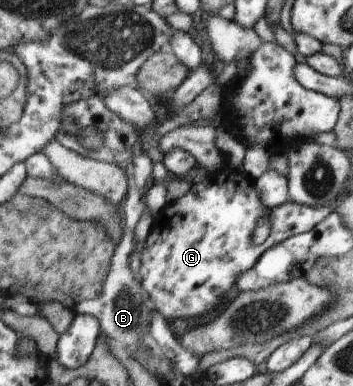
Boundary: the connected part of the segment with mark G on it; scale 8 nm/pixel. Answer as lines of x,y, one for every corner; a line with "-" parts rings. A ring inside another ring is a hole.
228,166
216,169
206,181
193,184
191,190
173,203
168,203
156,218
154,218
152,231
142,255
142,269
138,276
142,286
146,289
156,309
166,317
168,324
176,319
190,319
200,317
204,313
214,311
222,297
238,283
240,273
246,273
258,264
262,255
273,246
283,243
299,234
313,231
328,215
336,211
337,204
331,206
310,207
287,202
280,207
266,207
258,193
257,181
246,175
244,169
233,169
-
268,219
272,223
270,237
258,245
254,241
254,231
258,223

